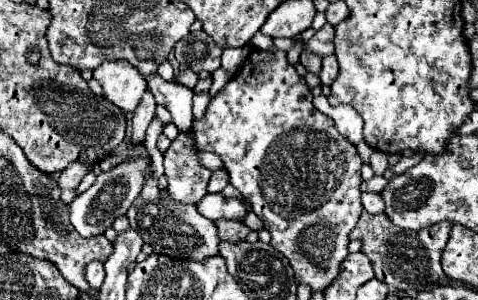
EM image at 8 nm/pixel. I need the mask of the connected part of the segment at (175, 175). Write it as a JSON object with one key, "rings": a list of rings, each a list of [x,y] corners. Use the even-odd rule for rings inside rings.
{"rings":[[[180,132],[172,140],[164,154],[164,170],[168,176],[168,194],[174,200],[194,204],[206,194],[212,172],[200,164],[194,136],[190,132]]]}

